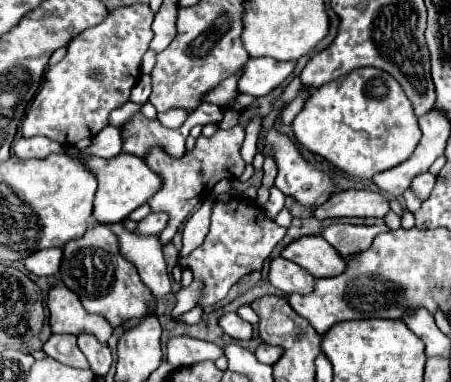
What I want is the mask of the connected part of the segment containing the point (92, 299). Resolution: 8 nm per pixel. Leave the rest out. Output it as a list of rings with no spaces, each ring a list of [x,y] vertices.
[[[106,226],[88,228],[82,238],[70,240],[64,246],[60,274],[64,284],[78,294],[82,306],[88,312],[106,318],[112,328],[118,328],[128,320],[142,320],[150,314],[152,304],[156,304],[154,294],[140,282],[134,266],[118,254],[114,234],[110,234]]]

